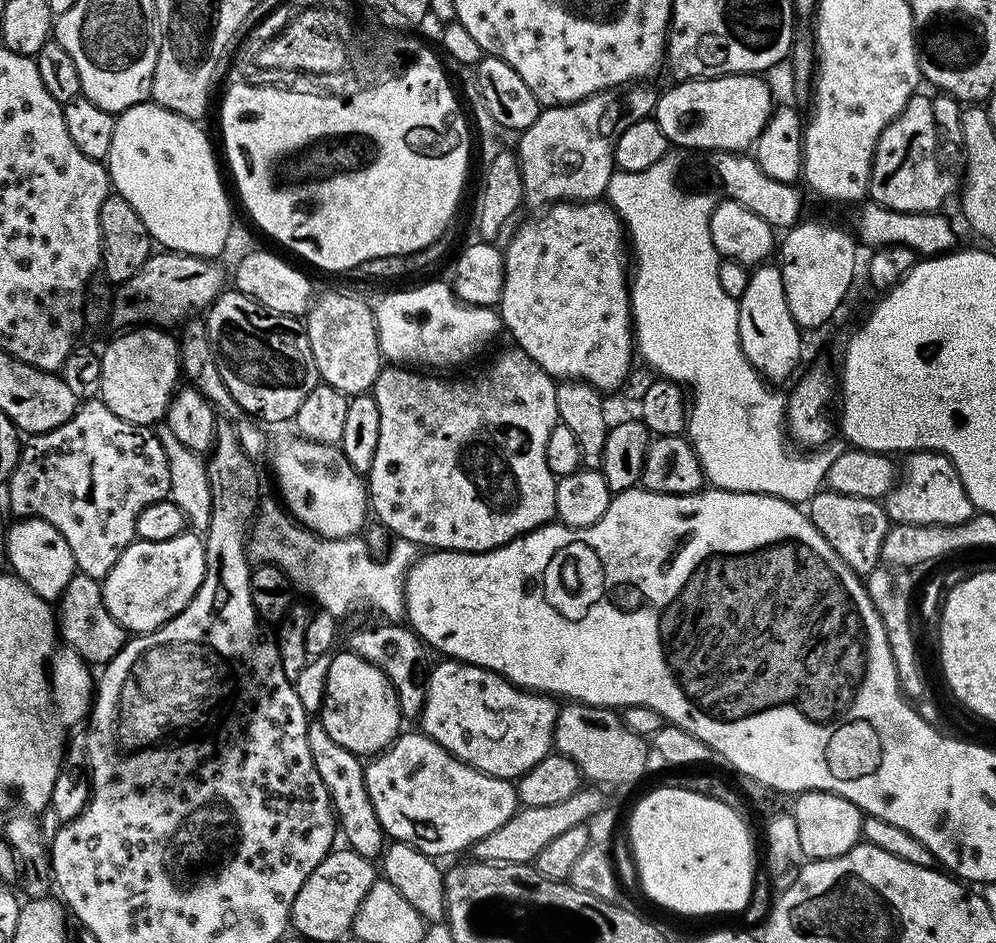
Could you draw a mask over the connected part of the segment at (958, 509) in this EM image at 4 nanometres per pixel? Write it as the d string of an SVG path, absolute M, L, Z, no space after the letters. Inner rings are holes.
M914 452L905 455L903 460L902 475L883 501L889 521L897 524L953 525L966 523L973 516L974 509L962 486L962 478L956 473L956 467L945 456L939 452Z

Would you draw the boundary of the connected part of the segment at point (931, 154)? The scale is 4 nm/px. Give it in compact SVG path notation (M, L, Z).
M917 94L882 130L872 155L868 196L875 203L895 212L934 212L943 209L944 199L952 192L952 180L940 169L936 157L938 133L932 101Z

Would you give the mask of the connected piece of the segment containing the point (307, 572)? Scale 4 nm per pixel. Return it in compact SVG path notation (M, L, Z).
M261 499L252 530L248 537L248 555L256 564L278 566L308 596L320 603L323 611L343 618L347 612L369 608L381 612L381 617L396 622L406 612L408 571L418 559L417 545L399 538L391 542L388 560L376 560L368 544L359 535L346 538L326 538L299 524L275 499Z

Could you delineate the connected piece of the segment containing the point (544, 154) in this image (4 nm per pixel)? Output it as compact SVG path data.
M633 82L625 88L596 92L573 104L545 107L537 121L518 136L525 201L540 210L557 202L601 199L616 168L612 156L614 137L626 126L634 126L634 122L642 122L655 113L658 92L648 86Z

